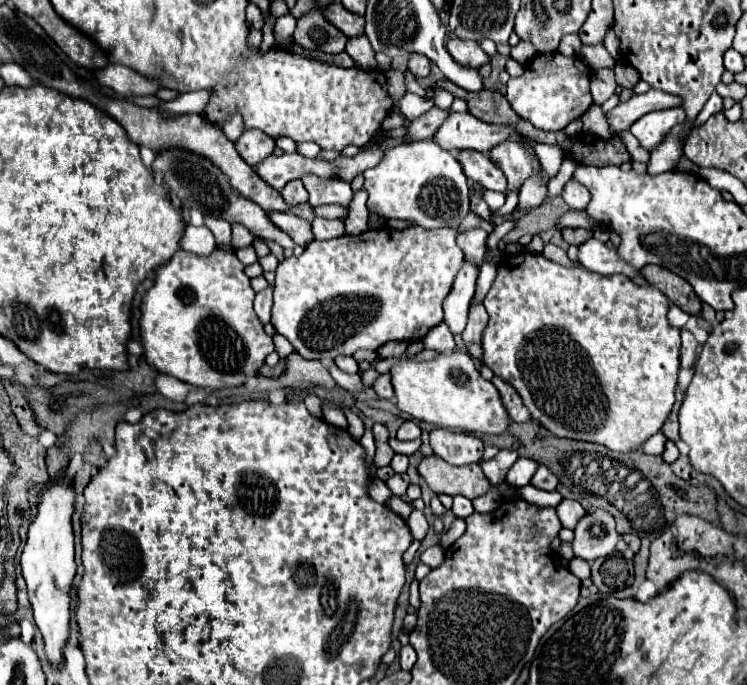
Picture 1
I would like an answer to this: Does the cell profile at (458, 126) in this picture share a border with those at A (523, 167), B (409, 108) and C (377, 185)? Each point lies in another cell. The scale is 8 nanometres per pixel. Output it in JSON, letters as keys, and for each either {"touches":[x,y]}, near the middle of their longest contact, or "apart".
{"A":{"touches":[495,145]},"B":"apart","C":{"touches":[441,147]}}

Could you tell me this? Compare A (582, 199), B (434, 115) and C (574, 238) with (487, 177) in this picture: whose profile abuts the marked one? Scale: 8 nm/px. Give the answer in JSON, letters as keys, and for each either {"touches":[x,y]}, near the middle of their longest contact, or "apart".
{"A":"apart","B":"apart","C":"apart"}

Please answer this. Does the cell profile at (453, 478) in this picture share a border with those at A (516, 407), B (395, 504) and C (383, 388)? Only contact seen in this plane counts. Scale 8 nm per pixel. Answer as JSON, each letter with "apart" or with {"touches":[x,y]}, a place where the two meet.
{"A":"apart","B":"apart","C":"apart"}

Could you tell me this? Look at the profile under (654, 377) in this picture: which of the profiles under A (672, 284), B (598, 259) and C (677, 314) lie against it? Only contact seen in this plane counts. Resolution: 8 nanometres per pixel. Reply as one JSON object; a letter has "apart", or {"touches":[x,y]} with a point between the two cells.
{"A":{"touches":[661,292]},"B":{"touches":[604,274]},"C":{"touches":[669,321]}}

